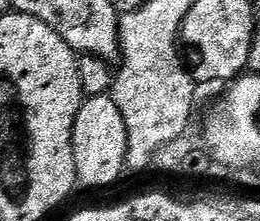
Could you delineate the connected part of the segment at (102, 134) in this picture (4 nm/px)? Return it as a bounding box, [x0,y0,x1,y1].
[71,94,128,190]

